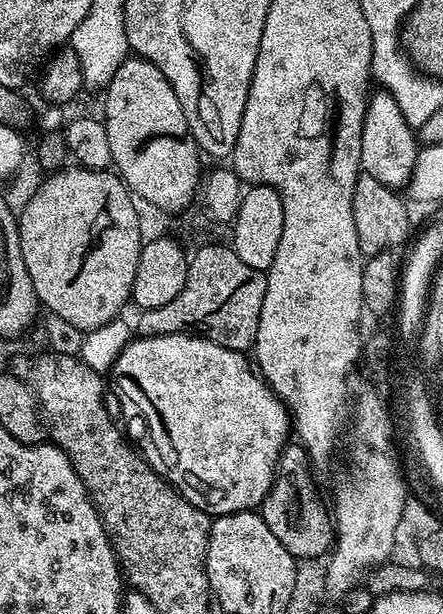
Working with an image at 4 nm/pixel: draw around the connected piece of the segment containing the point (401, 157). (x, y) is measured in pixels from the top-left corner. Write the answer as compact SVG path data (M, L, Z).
M384 89L378 92L378 95L370 94L365 105L361 134L361 171L375 177L376 181L381 181L389 188L401 189L413 177L419 139L396 97Z

